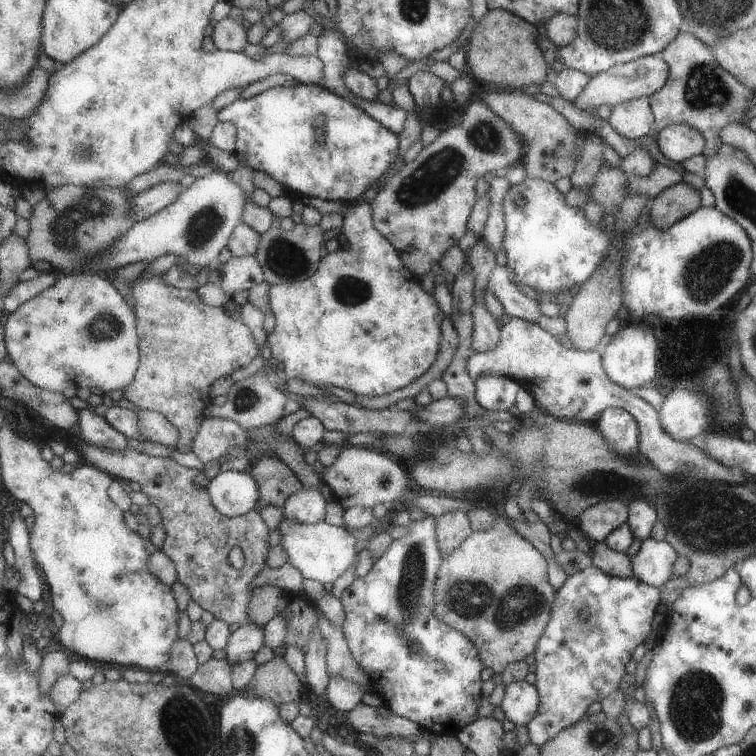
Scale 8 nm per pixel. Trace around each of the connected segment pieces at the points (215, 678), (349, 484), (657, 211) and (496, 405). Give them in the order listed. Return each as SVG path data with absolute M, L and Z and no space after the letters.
M216 660L201 664L198 672L188 681L199 690L216 694L218 696L229 696L236 694L234 685L233 665L227 660Z
M344 445L340 460L330 468L326 467L322 478L333 489L336 501L345 510L352 506L373 510L378 504L394 502L410 491L409 476L406 476L402 466L392 464L392 458L386 454L372 454L372 448L364 445Z
M687 179L681 184L674 184L650 200L651 224L656 228L670 228L672 224L689 216L701 207L699 188L690 186Z
M492 372L480 374L474 380L476 384L476 402L485 410L490 411L515 411L515 399L521 384L506 378L498 376Z

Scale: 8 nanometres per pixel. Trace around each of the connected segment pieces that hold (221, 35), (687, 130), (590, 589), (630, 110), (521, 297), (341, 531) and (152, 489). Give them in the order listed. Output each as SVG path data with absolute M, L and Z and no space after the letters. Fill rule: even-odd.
M225 18L214 29L213 41L222 51L244 52L250 44L249 30L244 30L241 19Z
M674 124L666 126L658 134L658 148L666 159L684 163L686 160L705 153L705 138L690 126Z
M593 565L566 578L566 582L555 591L548 624L533 653L536 658L536 682L533 686L539 696L539 706L534 718L525 725L530 743L539 747L546 744L558 732L579 722L591 704L601 702L619 689L621 680L627 674L626 665L631 661L636 647L645 643L651 634L652 622L661 600L660 588L635 577L618 578L604 574Z
M649 97L632 98L611 106L608 122L614 131L627 139L649 135L654 125Z
M497 265L486 280L486 290L496 296L502 303L504 312L514 320L521 319L535 323L536 319L542 315L538 306L539 302L523 294L518 286L511 282L509 273L507 266Z
M284 518L280 524L280 531L281 543L288 552L290 564L300 570L304 578L317 580L323 584L328 582L332 584L338 578L342 578L342 574L354 564L354 558L362 547L348 529L332 526L325 521L317 524L296 524L290 518Z
M79 433L70 434L69 445L76 447L83 461L110 472L116 479L137 481L143 486L151 503L161 509L163 522L168 528L168 539L162 550L175 561L179 582L192 592L193 601L213 613L215 619L228 624L248 624L250 621L250 600L254 589L250 584L264 568L270 550L272 528L265 522L258 510L240 517L226 516L218 510L210 496L209 488L196 482L201 471L189 468L166 457L145 454L134 448L110 450L86 442ZM238 546L245 555L245 566L236 570L230 562L230 551Z

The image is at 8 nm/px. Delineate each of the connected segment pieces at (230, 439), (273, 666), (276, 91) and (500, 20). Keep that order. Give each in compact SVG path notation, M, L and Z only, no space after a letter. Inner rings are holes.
M222 417L205 418L198 432L195 453L206 465L212 460L225 457L232 446L241 446L246 450L247 438L250 438L247 429L232 420Z
M281 651L277 658L260 665L256 678L247 692L270 698L282 707L290 702L301 701L302 684L300 674L288 664Z
M300 84L299 87L275 87L272 88L256 97L251 99L240 99L234 102L231 106L224 108L224 110L219 112L219 121L234 122L238 126L239 130L239 140L237 146L236 155L239 160L246 160L250 162L252 168L256 168L258 171L267 173L269 176L273 177L276 181L279 181L284 187L287 187L292 195L308 201L311 198L320 198L323 201L335 202L335 203L356 203L357 200L386 172L386 168L392 164L394 158L398 156L398 136L376 122L369 114L364 112L364 110L358 108L352 102L347 99L340 98L338 94L334 94L330 90L320 87L320 86L307 86ZM322 117L322 133L323 138L318 141L318 132L316 132L316 120Z
M490 9L475 24L472 37L466 43L466 68L479 84L497 84L522 88L543 84L547 80L548 66L538 44L537 28L508 10Z

